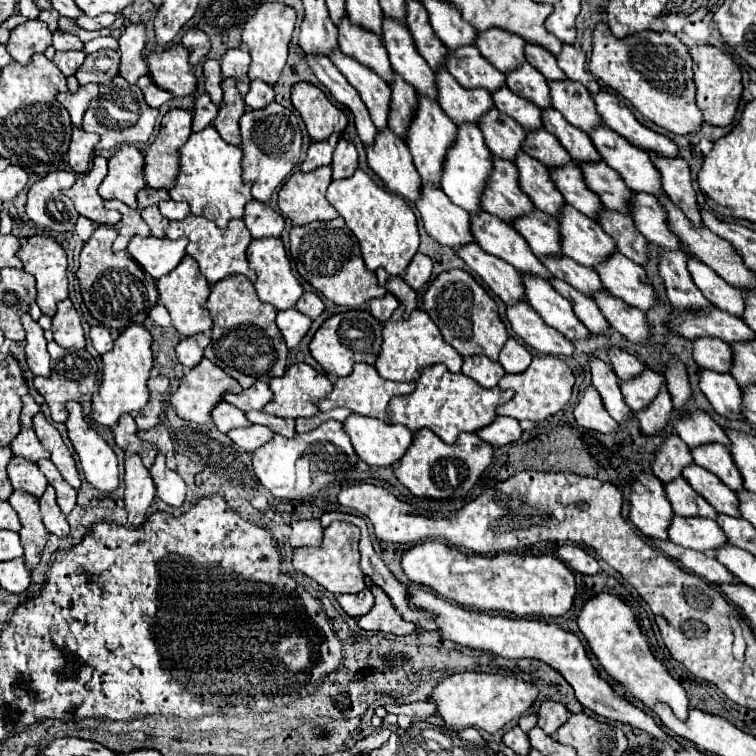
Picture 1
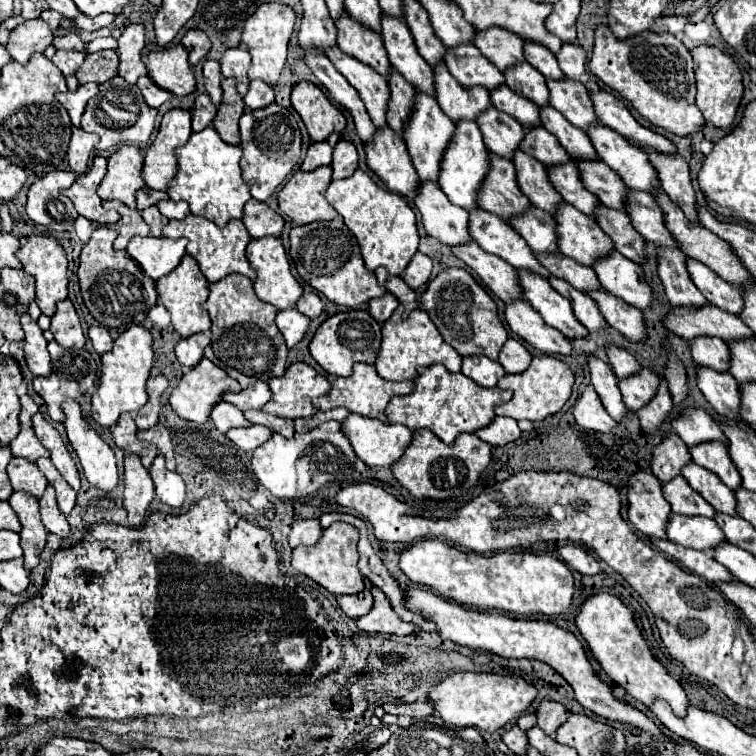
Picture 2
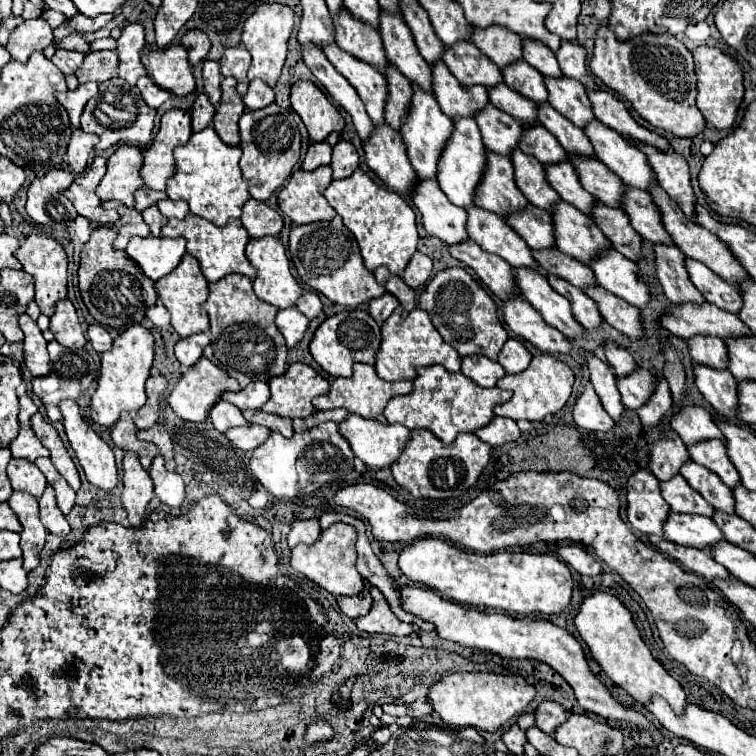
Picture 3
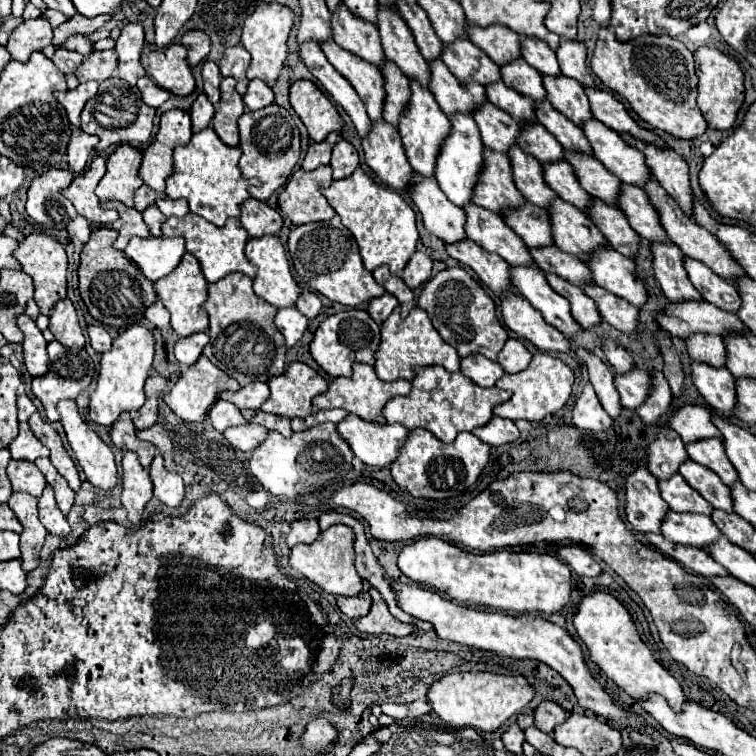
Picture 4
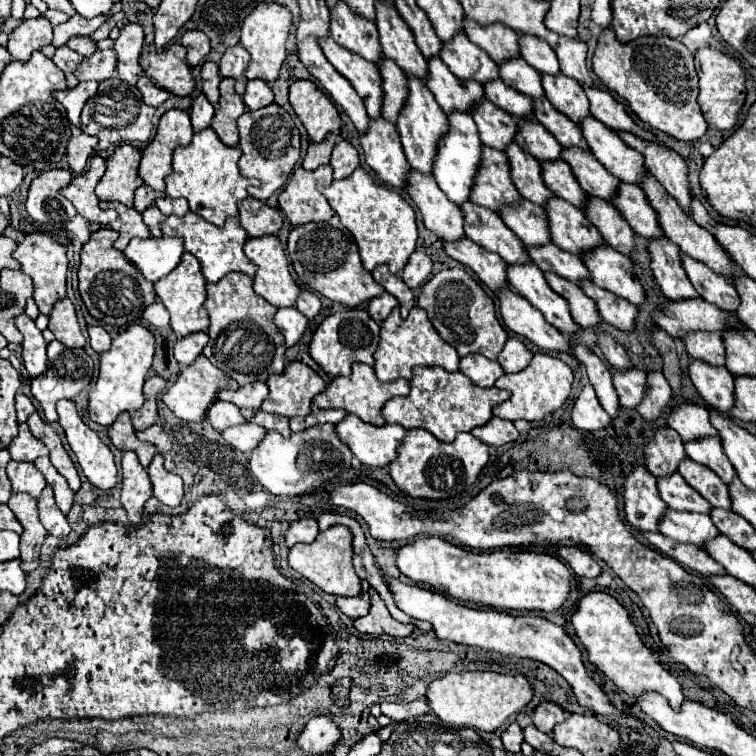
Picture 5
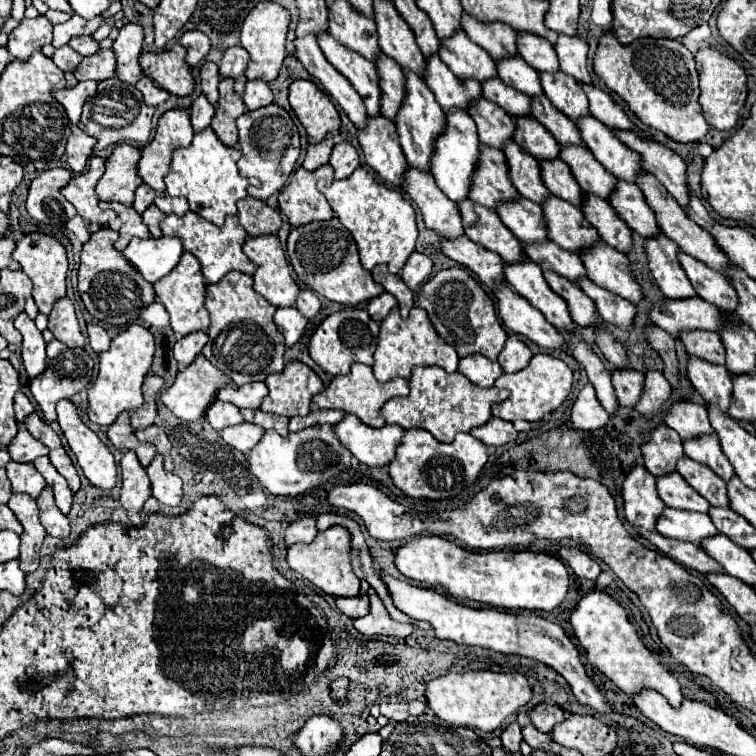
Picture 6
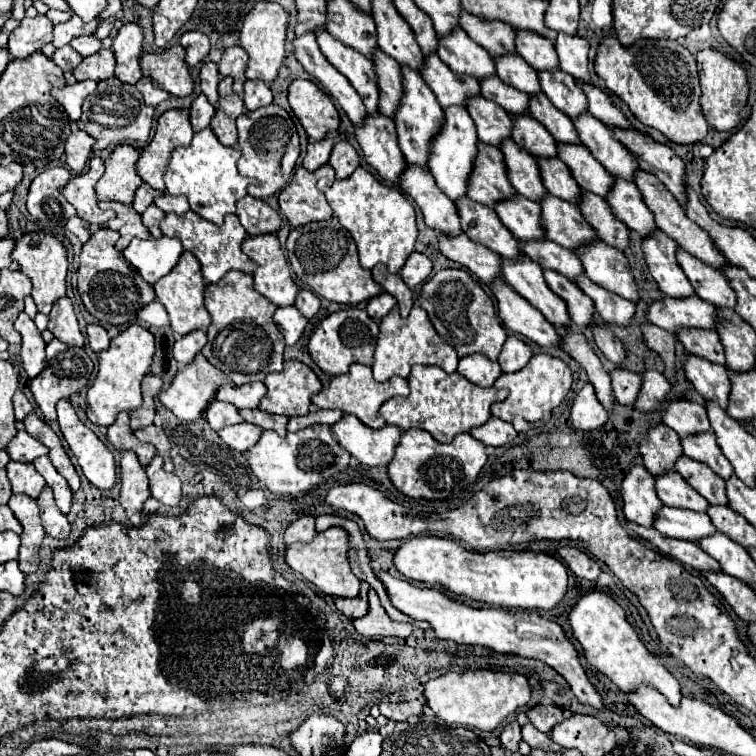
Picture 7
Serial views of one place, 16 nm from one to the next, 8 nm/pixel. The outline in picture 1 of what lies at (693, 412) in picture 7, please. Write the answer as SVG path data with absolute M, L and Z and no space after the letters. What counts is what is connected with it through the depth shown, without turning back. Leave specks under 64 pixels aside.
M698 410L692 412L688 418L682 418L674 424L678 436L690 446L690 448L698 448L704 444L722 444L726 448L730 448L730 438L724 432L724 428L720 428L706 412Z

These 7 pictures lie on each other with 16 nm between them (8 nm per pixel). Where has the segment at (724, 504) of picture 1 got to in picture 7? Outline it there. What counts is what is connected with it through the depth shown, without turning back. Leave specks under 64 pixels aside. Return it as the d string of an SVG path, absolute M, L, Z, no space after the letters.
M682 456L676 462L676 470L712 506L728 506L728 500L726 500L728 496L724 496L724 484L726 482L716 472L712 472L706 464L700 464L688 456Z

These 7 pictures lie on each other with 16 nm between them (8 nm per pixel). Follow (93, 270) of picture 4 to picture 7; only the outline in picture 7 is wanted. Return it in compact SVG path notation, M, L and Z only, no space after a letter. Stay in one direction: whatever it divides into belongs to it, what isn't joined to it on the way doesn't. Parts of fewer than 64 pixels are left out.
M100 228L90 236L90 240L84 244L80 252L80 268L78 268L78 292L82 296L82 302L86 310L98 318L102 324L122 326L122 324L134 324L138 318L138 312L156 300L152 284L148 284L114 248L118 240L118 234L110 228Z

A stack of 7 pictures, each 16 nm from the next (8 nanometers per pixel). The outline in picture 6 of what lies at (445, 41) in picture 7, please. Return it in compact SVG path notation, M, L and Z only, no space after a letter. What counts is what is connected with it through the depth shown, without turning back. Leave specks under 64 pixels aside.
M458 32L452 40L442 40L438 56L458 78L474 78L478 82L498 78L496 62L478 44L472 44L466 32Z

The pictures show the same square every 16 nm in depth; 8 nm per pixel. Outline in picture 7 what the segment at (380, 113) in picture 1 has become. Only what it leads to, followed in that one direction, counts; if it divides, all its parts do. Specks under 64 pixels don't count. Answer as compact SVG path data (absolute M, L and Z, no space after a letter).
M320 32L316 38L318 38L318 46L320 46L322 54L326 56L326 60L340 74L344 74L350 80L350 84L360 94L366 110L370 114L376 114L378 112L378 100L380 100L380 88L376 84L374 62L360 56L360 52L340 44L328 32Z

